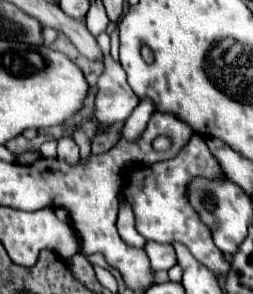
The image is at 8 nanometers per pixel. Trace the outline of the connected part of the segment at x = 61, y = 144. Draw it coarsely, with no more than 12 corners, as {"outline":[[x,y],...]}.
{"outline":[[64,136],[58,140],[59,159],[75,165],[80,153],[75,141]]}

